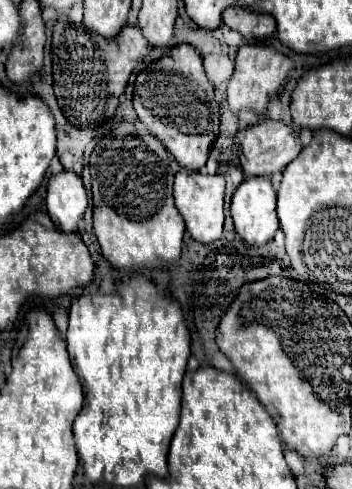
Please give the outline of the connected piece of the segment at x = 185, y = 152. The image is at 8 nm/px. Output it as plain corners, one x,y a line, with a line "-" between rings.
186,43
174,47
170,53
166,53
162,59
150,63
144,67
134,83
134,109
138,119
148,127
148,131
166,145
166,149
174,155
174,159
180,163
180,167
190,171
204,169
208,161
210,147
218,135
218,103
214,99
214,87
206,79
202,59
200,55

